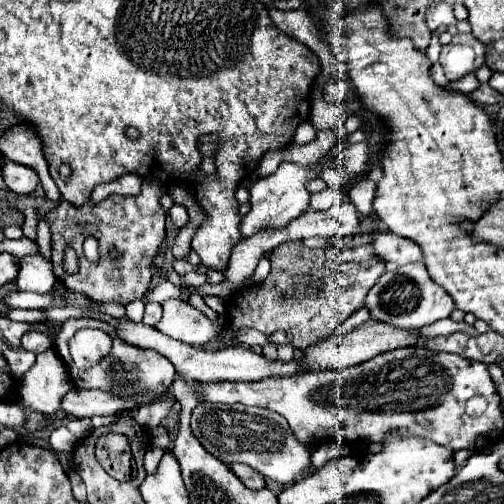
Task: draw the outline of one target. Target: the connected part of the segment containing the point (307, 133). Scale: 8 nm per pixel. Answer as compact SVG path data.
M302 124L302 128L298 128L296 130L296 134L292 136L292 142L288 142L286 144L286 148L288 146L292 146L292 144L308 144L308 142L312 142L316 138L316 130L310 126L310 124Z

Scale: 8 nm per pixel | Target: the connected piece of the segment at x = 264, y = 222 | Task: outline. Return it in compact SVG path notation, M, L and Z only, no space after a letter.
M334 144L334 148L330 150L326 162L314 170L308 170L308 168L302 168L298 164L292 164L292 162L282 162L278 166L278 170L266 178L260 178L256 180L254 184L246 182L246 186L250 188L250 204L252 204L252 210L242 218L242 224L240 224L240 232L242 232L242 238L250 238L250 234L254 234L256 230L272 230L272 228L282 228L286 226L290 220L298 218L302 212L306 212L308 208L308 190L306 190L306 182L310 178L316 178L320 174L320 170L324 166L336 166L334 160L336 156L342 152L342 146L340 144Z

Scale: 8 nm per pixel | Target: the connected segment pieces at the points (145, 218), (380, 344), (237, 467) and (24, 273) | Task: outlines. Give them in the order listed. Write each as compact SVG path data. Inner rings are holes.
M144 180L142 182L142 192L138 196L120 196L112 194L104 198L98 204L92 204L88 200L82 208L66 202L64 198L60 204L46 214L46 222L52 230L52 260L54 260L54 270L62 264L62 254L66 246L74 246L78 258L80 258L80 272L70 274L66 278L66 288L68 290L78 290L80 294L86 294L98 302L120 302L128 304L136 298L142 298L148 294L150 280L154 276L154 258L160 252L162 240L166 236L164 220L166 212L160 206L160 196L166 192L166 188L158 182ZM74 222L86 222L90 226L74 226ZM88 234L94 234L96 240L100 242L100 260L88 262L84 252L82 252L82 242ZM116 248L120 250L120 258L112 260L110 250Z
M368 320L362 326L358 326L356 330L352 330L346 338L340 336L330 336L314 346L310 346L304 356L302 362L304 366L308 366L310 370L340 370L340 368L348 368L354 364L362 364L378 354L396 350L396 348L406 348L406 346L416 346L420 342L420 332L418 330L402 330L396 326L390 326L386 322L378 322L378 320Z
M234 464L230 466L230 470L242 480L242 484L250 490L262 490L264 488L264 476L258 474L256 470L252 470L250 466L246 464Z
M40 254L24 256L20 260L18 272L18 290L22 292L40 292L46 294L52 290L56 276L52 272L52 262L46 262Z

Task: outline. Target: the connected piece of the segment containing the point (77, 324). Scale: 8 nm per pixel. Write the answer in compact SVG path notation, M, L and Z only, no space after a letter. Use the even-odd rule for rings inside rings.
M66 320L62 324L62 330L56 338L56 352L60 354L60 358L66 362L68 366L68 372L72 376L72 384L76 388L100 388L100 390L106 390L106 392L112 392L112 394L118 394L120 398L132 398L136 394L142 394L142 392L154 392L154 394L166 394L172 386L172 380L174 380L174 366L170 360L166 360L162 354L158 354L156 350L140 350L138 346L126 346L126 342L122 342L118 338L118 334L114 334L114 328L106 322L98 322L98 320ZM80 328L100 328L104 330L106 334L112 336L112 352L100 360L100 364L92 366L92 368L86 368L86 370L78 370L72 362L72 356L68 352L68 340L80 330Z

